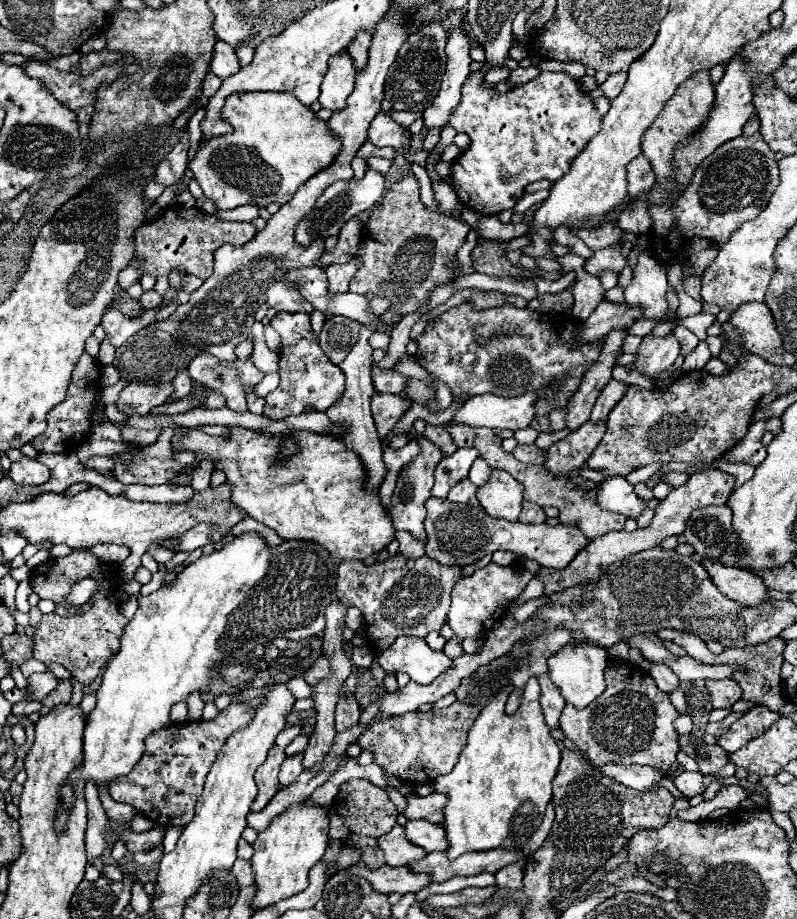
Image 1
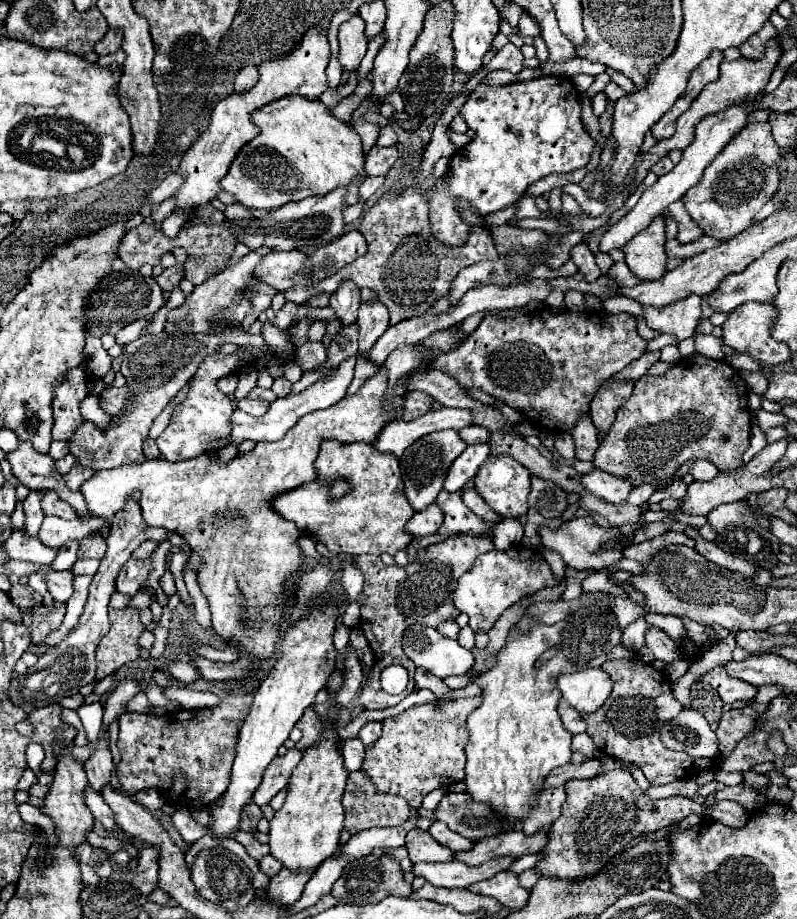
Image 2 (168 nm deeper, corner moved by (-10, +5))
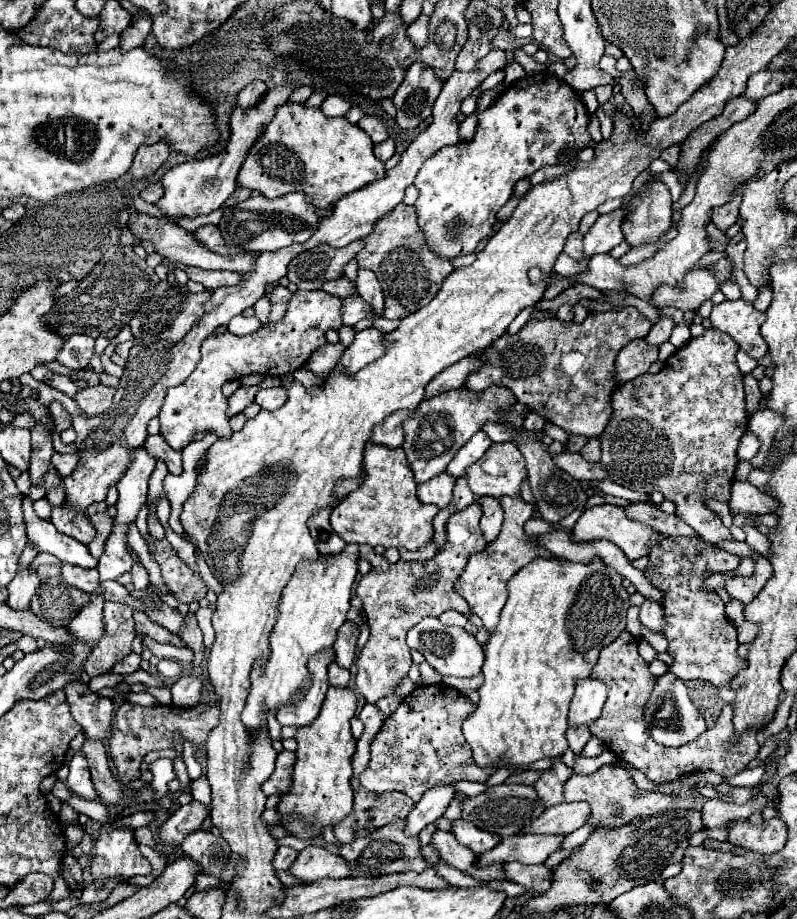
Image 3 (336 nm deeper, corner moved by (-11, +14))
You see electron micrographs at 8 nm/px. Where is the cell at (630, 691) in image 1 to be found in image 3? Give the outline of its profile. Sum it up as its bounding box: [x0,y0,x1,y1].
[589,632,759,782]

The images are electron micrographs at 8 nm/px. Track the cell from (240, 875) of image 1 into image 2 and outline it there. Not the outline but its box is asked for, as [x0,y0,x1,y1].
[260,855,282,877]

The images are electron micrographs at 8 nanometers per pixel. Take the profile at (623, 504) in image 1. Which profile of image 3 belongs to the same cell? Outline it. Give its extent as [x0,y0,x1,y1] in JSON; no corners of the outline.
[553,452,607,480]

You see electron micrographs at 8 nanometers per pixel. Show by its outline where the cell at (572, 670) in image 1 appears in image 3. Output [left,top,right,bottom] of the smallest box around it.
[569,678,607,724]

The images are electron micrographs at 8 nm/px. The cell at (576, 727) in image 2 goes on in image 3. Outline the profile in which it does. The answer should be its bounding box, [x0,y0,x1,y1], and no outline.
[567,724,591,754]

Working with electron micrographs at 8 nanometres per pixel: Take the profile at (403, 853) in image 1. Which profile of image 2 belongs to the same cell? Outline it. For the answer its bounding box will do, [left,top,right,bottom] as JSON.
[406,829,454,863]

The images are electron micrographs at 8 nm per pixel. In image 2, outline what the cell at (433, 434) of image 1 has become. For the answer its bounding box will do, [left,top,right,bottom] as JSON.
[460,425,490,443]

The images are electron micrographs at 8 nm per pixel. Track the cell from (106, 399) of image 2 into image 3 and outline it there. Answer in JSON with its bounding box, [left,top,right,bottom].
[75,384,115,416]

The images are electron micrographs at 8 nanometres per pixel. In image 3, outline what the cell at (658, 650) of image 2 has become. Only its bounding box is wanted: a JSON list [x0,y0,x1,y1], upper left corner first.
[639,600,665,634]

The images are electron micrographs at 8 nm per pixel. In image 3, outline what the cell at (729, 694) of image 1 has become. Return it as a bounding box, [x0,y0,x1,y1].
[647,536,745,688]

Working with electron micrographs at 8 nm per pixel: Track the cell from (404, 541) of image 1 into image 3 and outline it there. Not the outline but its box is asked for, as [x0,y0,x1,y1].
[417,472,455,510]

